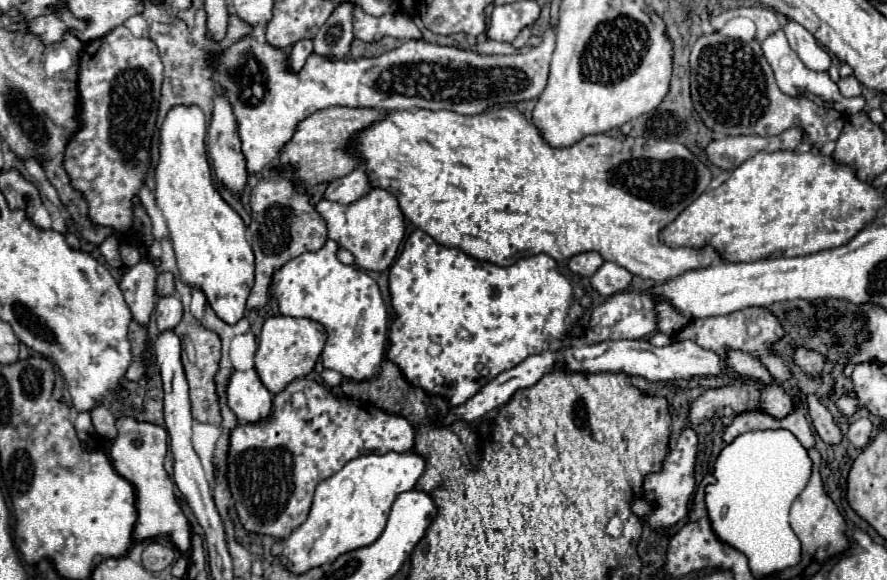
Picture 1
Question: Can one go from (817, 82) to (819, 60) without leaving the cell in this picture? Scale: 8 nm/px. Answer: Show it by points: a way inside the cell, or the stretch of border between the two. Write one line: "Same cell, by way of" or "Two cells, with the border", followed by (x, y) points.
Two cells, with the border (782, 29), (787, 36), (791, 49), (797, 53), (805, 67), (813, 71), (828, 72)

